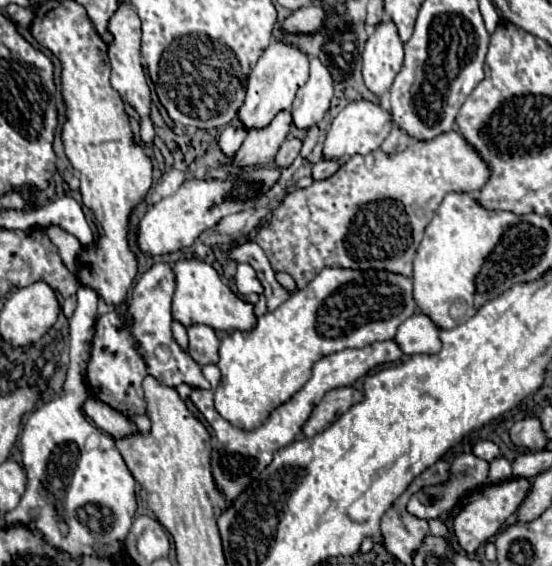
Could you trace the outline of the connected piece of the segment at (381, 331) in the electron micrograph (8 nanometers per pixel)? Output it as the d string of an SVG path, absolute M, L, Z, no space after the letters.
M321 270L303 290L297 290L275 312L259 318L251 330L231 330L221 340L219 362L221 382L215 388L215 410L239 430L255 430L267 422L269 414L283 402L291 400L311 376L311 366L333 352L345 348L363 348L373 342L393 340L401 322L411 318L417 310L411 296L411 280L399 274L383 274L375 270Z

